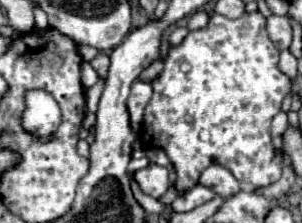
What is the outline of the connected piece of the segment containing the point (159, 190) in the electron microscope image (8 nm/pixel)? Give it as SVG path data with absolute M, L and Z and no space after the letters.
M149 164L143 170L135 172L135 180L141 186L141 190L153 198L159 198L167 192L169 188L169 172L163 166L157 164Z

